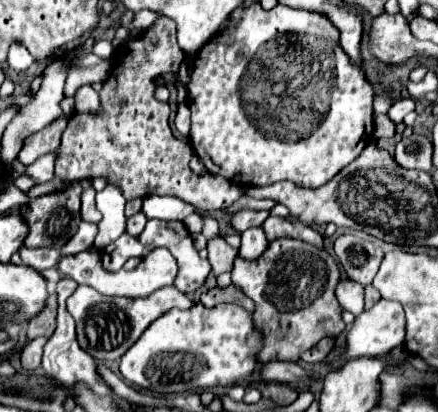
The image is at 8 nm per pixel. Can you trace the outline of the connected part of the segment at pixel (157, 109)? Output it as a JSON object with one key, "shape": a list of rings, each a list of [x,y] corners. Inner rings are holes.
{"shape":[[[162,16],[153,26],[148,27],[137,36],[133,42],[125,42],[119,50],[119,64],[113,66],[111,76],[105,80],[101,90],[101,104],[103,114],[73,114],[69,118],[69,124],[61,136],[61,144],[57,148],[57,160],[55,160],[55,178],[57,180],[91,180],[95,176],[105,176],[111,184],[117,184],[123,188],[123,196],[127,200],[145,198],[151,194],[157,196],[177,196],[189,204],[193,204],[199,212],[207,210],[221,210],[235,200],[239,200],[245,194],[245,188],[239,184],[229,182],[217,175],[193,174],[189,162],[193,158],[193,148],[189,142],[181,142],[173,136],[167,118],[170,116],[170,106],[167,102],[159,102],[153,96],[155,82],[153,78],[159,76],[159,72],[175,72],[179,68],[177,62],[183,62],[187,54],[177,46],[176,24],[170,18]]]}

